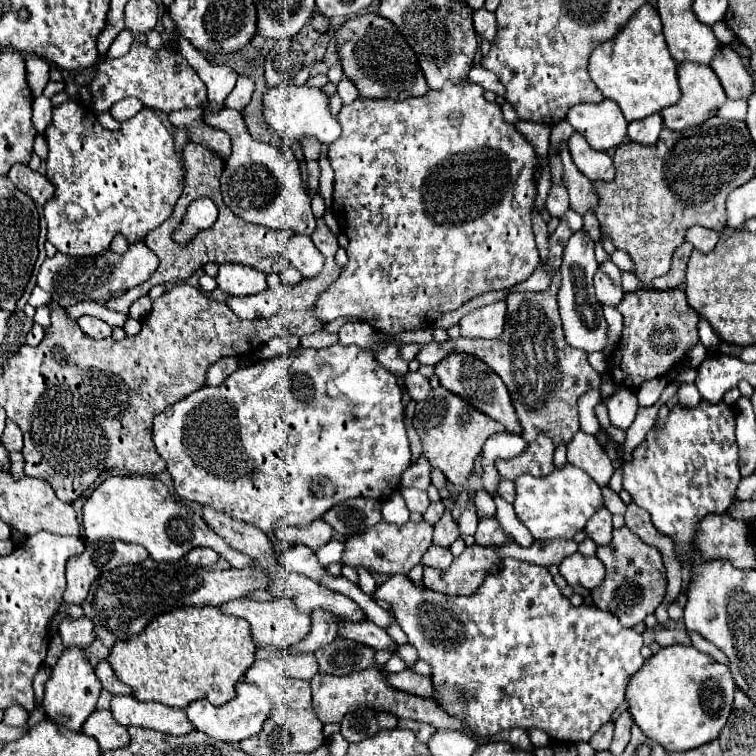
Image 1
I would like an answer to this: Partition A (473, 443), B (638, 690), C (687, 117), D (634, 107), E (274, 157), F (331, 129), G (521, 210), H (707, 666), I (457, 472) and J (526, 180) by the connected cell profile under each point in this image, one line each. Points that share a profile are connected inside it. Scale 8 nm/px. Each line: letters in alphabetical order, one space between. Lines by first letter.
A I
B H
C
D
E
F
G J

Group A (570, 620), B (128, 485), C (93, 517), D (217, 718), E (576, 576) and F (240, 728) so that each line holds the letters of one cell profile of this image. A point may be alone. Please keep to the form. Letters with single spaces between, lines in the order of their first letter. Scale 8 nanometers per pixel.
A
B C
D F
E

